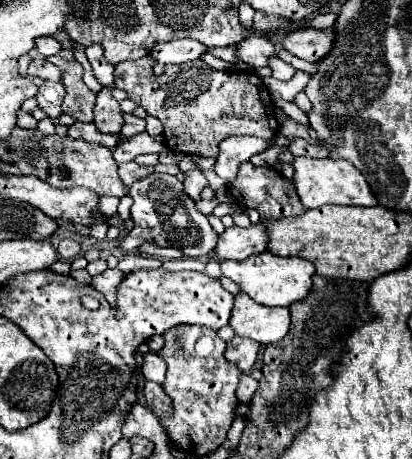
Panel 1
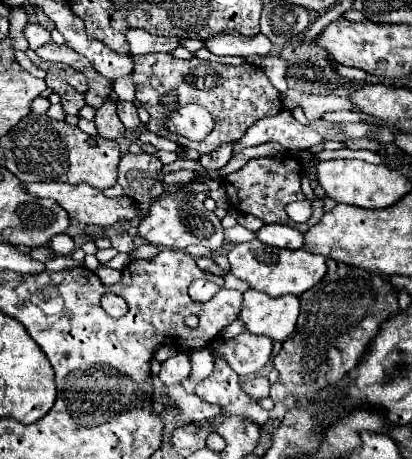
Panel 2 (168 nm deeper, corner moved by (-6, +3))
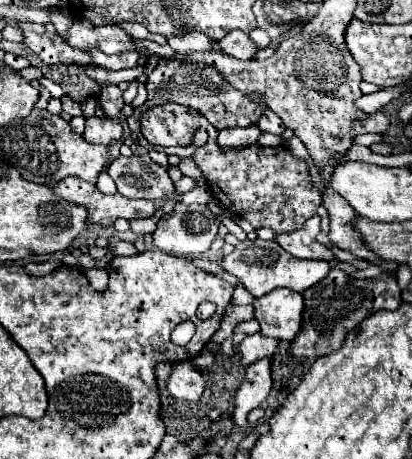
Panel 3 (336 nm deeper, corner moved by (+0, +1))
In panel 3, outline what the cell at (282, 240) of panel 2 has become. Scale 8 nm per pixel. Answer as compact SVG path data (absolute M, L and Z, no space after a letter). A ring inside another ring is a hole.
M314 216L306 222L302 230L288 232L288 234L278 234L276 242L288 250L290 254L298 258L322 258L322 260L334 260L334 254L318 244L316 236L320 232L320 216Z

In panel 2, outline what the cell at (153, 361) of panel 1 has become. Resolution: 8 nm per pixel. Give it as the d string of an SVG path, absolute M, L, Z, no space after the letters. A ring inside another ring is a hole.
M178 352L176 356L162 362L162 370L160 370L158 378L166 386L170 386L170 384L182 382L184 378L188 378L188 374L190 374L190 356L186 352Z

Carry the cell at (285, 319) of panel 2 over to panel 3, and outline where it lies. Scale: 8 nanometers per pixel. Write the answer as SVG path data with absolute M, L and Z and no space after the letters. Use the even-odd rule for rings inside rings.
M278 288L254 300L254 320L260 324L260 334L276 340L292 340L300 330L302 296L294 290Z

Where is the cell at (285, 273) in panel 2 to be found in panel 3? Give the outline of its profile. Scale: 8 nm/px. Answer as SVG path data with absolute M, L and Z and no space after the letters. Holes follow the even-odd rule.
M246 238L244 242L238 242L234 252L222 258L222 266L226 272L234 274L254 298L262 298L264 294L276 288L290 288L294 292L302 292L320 282L330 272L328 260L300 260L290 252L282 250L274 240L266 242L258 238L256 240Z

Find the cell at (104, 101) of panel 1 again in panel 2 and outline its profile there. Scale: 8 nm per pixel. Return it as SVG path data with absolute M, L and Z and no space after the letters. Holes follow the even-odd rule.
M106 100L104 106L100 106L96 110L94 122L96 122L98 134L102 138L106 138L106 140L120 140L124 136L124 132L126 132L124 124L120 122L120 118L116 114L116 104L110 102L110 100Z

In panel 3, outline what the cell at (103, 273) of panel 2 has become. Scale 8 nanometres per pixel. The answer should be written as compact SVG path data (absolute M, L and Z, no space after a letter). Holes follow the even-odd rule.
M86 270L86 278L90 280L94 290L106 290L108 288L108 272L106 270Z

